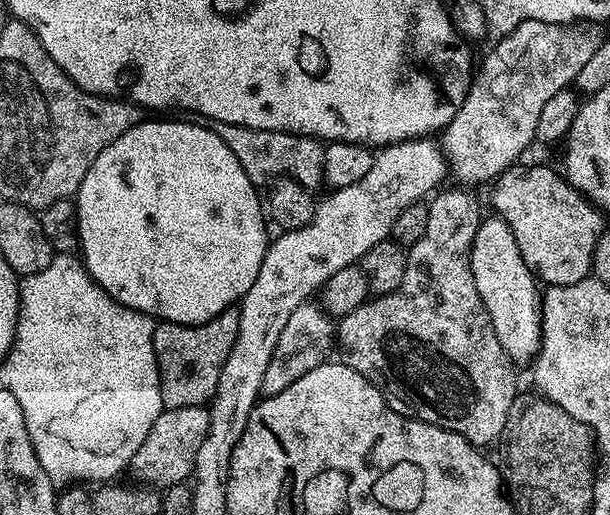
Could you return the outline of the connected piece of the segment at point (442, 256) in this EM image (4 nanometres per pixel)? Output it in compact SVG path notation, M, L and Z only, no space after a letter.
M466 189L447 190L444 194L436 193L430 199L427 211L429 212L429 225L425 228L425 236L417 240L407 250L407 267L401 284L390 292L384 293L383 298L368 300L362 306L358 306L353 312L349 312L337 322L337 346L343 349L341 360L349 368L361 372L373 385L381 391L383 399L397 412L406 418L415 418L419 422L428 422L434 426L440 426L446 430L457 432L464 440L473 446L487 448L503 433L507 417L511 414L511 407L516 405L517 393L515 394L515 370L512 359L501 348L497 340L497 332L493 332L493 324L489 320L489 312L485 312L485 304L481 304L481 296L477 292L477 284L473 284L473 272L471 271L471 245L473 236L477 236L477 228L481 221L479 214L479 202L471 194L466 194Z

